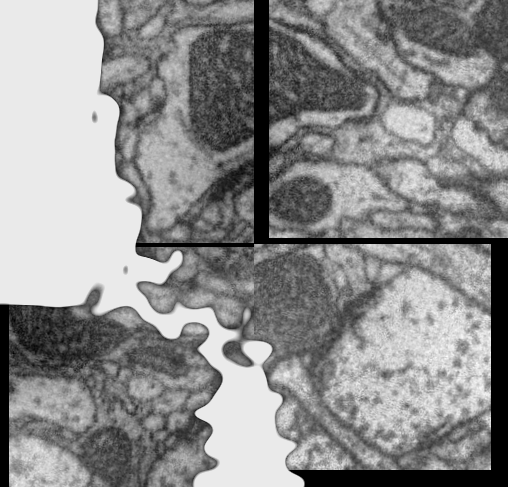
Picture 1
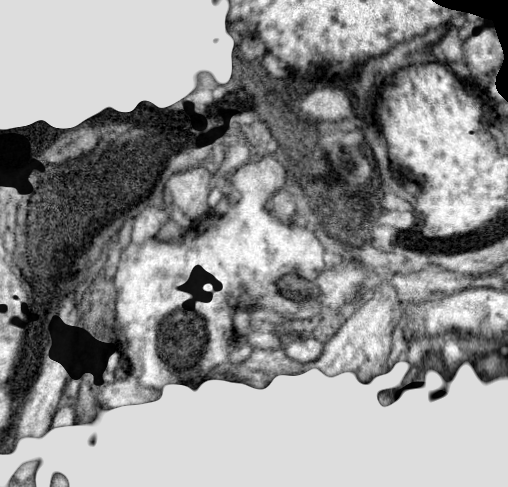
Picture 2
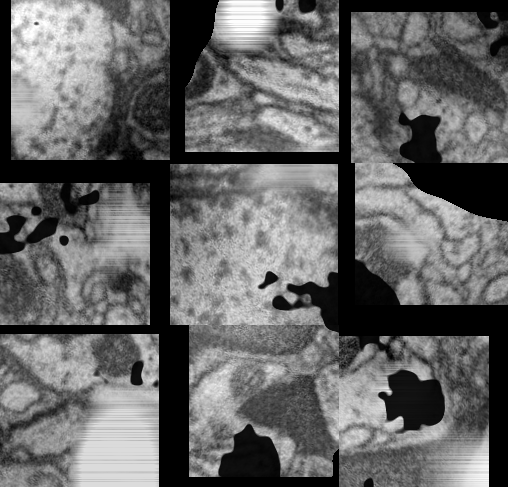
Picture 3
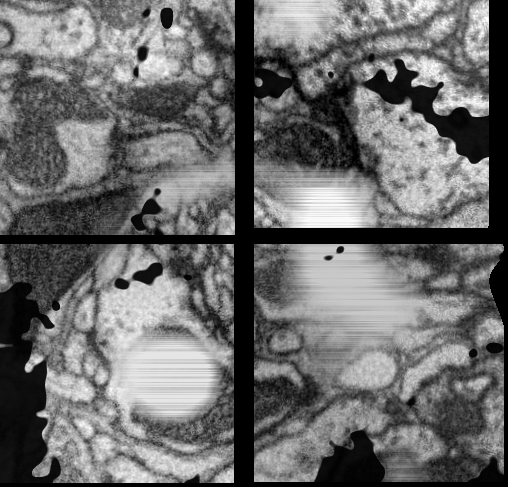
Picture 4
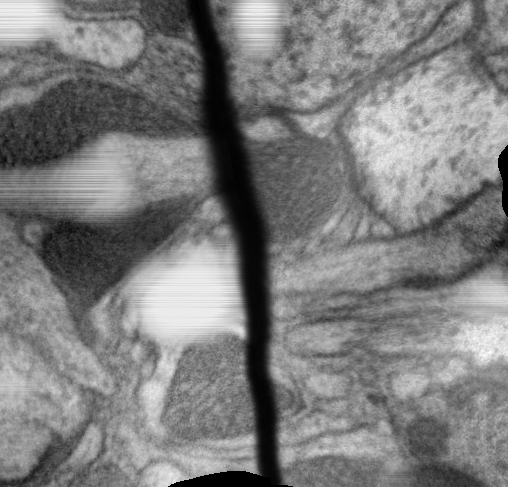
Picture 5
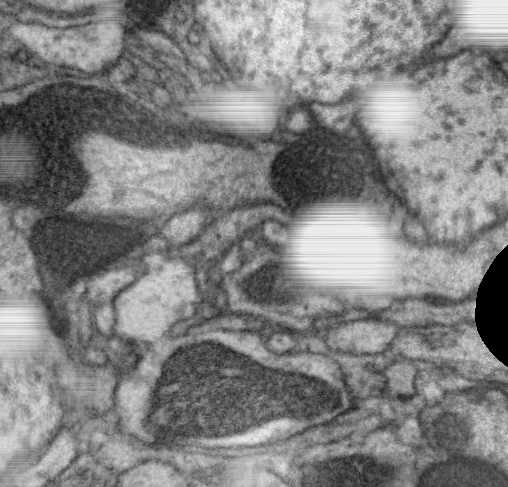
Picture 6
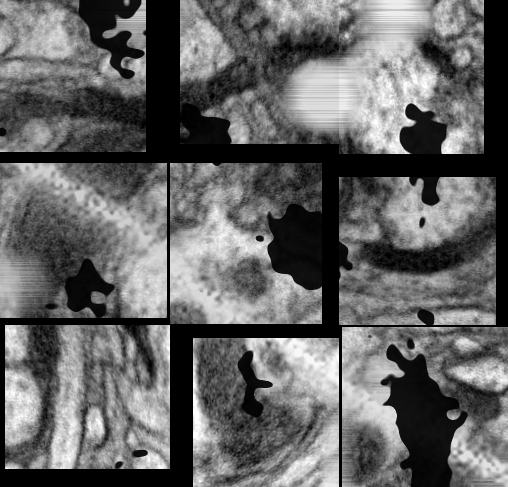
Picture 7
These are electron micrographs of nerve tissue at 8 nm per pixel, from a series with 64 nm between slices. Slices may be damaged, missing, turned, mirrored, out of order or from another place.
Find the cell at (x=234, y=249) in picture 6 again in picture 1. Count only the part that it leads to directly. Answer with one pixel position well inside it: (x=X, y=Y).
(x=212, y=213)

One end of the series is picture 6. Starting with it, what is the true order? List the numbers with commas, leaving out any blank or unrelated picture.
6, 5, 1, 4, 3, 7, 2

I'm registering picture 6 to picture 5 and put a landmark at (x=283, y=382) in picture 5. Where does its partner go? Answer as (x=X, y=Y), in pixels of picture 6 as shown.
(x=325, y=379)

